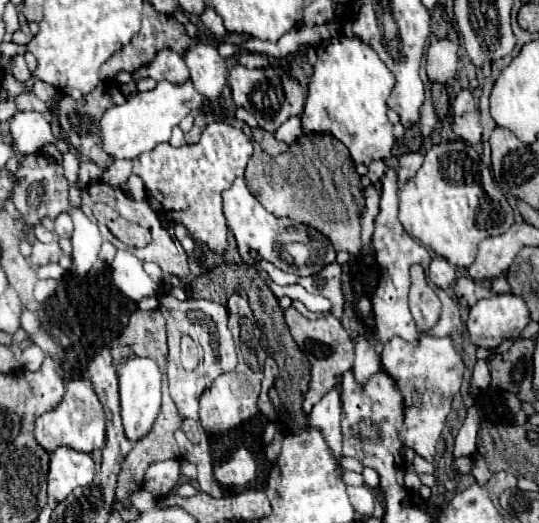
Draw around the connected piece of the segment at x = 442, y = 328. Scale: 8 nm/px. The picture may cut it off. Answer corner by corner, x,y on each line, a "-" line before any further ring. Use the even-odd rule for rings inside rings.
432,288
432,290
438,294
438,298
442,302
442,316
440,316
438,324
434,326
434,330
430,330
430,334
432,336
452,336
454,344
460,348
462,334
466,330
466,326
464,326
464,322
460,318
460,308
444,290
440,290
440,288

